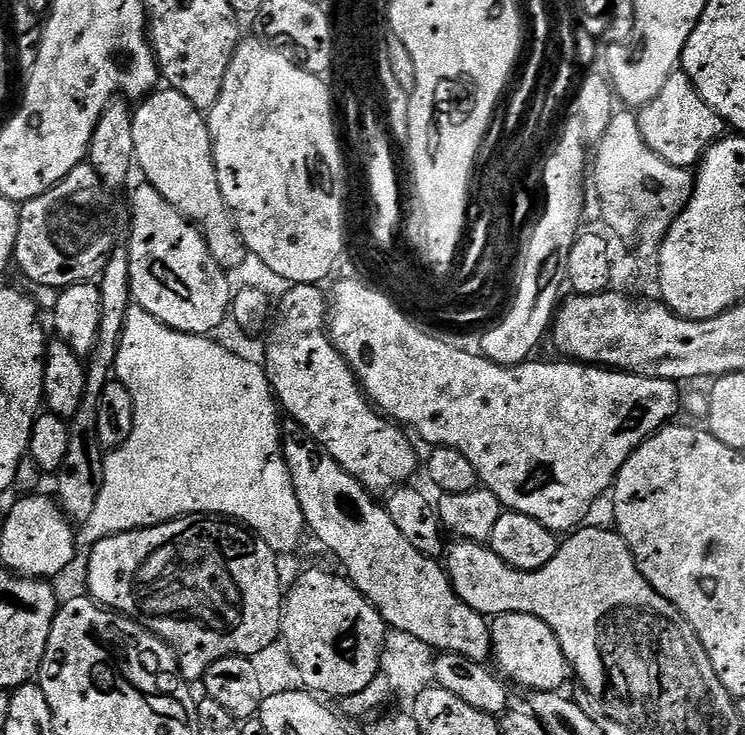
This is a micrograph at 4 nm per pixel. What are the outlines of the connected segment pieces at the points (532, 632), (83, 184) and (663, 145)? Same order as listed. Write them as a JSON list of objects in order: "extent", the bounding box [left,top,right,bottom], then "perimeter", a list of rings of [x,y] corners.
[{"extent":[490,614,570,692],"perimeter":[[[502,614],[491,621],[490,627],[492,660],[509,681],[512,679],[532,692],[560,692],[568,676],[570,680],[568,659],[564,656],[554,630],[550,630],[542,618],[534,618],[534,614]]]},{"extent":[14,162,122,290],"perimeter":[[[85,162],[70,170],[67,178],[46,194],[19,205],[14,264],[24,271],[25,278],[55,290],[99,278],[122,240],[120,204],[112,196],[113,189]]]},{"extent":[638,70,726,169],"perimeter":[[[682,70],[672,73],[666,86],[649,104],[639,109],[638,119],[642,138],[658,158],[670,162],[670,166],[695,169],[704,159],[709,146],[725,135],[726,125],[711,106],[698,94],[694,82]]]}]

